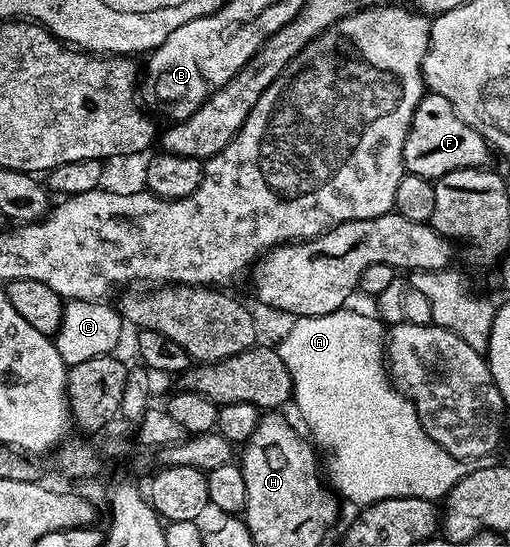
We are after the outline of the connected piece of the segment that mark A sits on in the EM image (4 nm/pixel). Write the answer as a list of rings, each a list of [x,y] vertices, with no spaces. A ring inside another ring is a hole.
[[[343,307],[328,315],[297,318],[288,335],[285,335],[283,341],[276,346],[280,359],[284,359],[284,367],[288,367],[288,375],[292,375],[292,383],[294,384],[292,405],[298,408],[298,413],[302,416],[303,423],[310,428],[310,433],[308,432],[309,440],[321,452],[322,449],[326,452],[324,469],[325,472],[326,469],[330,472],[331,482],[329,481],[329,484],[339,494],[342,492],[352,504],[358,505],[357,507],[374,505],[378,501],[392,499],[393,497],[415,497],[416,499],[437,502],[439,499],[445,498],[446,493],[452,491],[452,487],[456,487],[456,483],[460,483],[460,479],[464,479],[469,475],[472,468],[471,462],[461,461],[452,455],[448,455],[448,451],[444,451],[444,447],[440,447],[440,443],[436,443],[436,439],[432,439],[426,434],[424,427],[420,423],[420,419],[416,415],[416,407],[414,404],[399,389],[395,389],[394,382],[390,380],[390,375],[386,367],[387,336],[387,330],[384,328],[383,322],[378,320],[377,316],[370,314],[369,317],[366,313],[353,313],[350,307]]]

